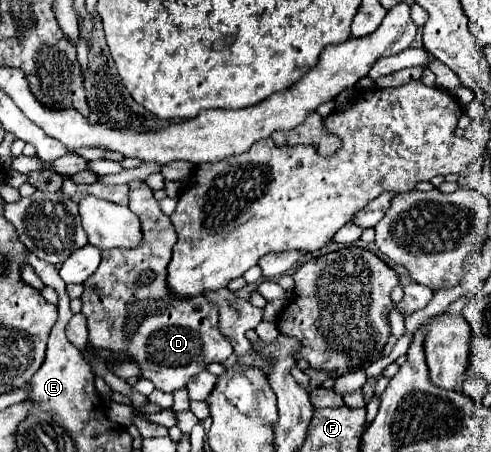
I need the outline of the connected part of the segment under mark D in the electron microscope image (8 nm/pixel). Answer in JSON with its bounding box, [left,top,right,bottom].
[81,182,233,392]

